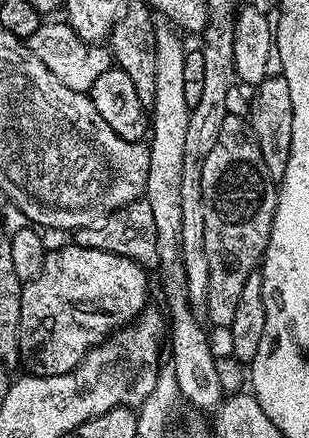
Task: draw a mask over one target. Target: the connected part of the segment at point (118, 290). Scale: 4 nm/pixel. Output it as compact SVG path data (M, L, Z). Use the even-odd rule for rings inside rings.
M74 244L52 249L39 275L23 283L19 337L22 369L36 378L48 378L77 368L93 347L143 313L148 305L147 278L143 267L113 252Z

